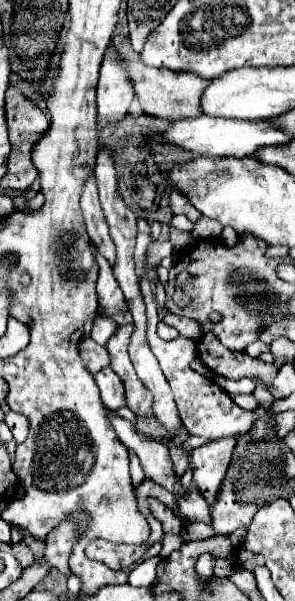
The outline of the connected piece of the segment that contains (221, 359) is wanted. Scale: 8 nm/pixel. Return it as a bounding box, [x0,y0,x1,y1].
[197,333,279,383]

